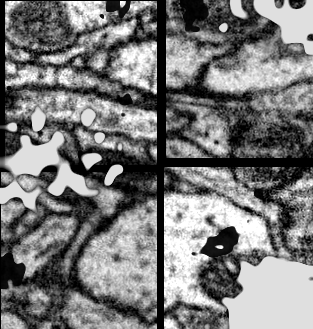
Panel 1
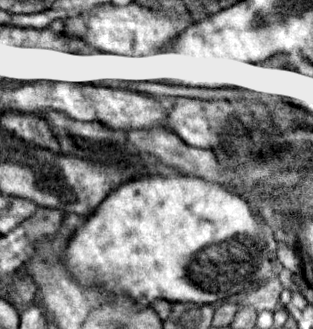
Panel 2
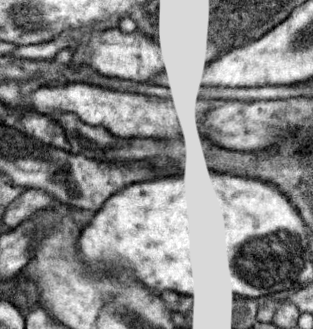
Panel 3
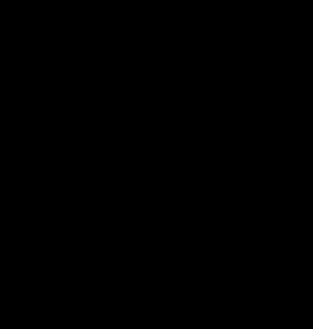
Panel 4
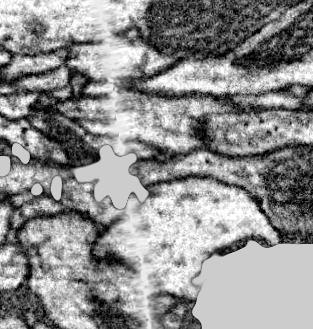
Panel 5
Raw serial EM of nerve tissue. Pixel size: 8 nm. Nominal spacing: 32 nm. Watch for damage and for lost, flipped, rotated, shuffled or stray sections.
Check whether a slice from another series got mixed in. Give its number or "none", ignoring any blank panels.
none

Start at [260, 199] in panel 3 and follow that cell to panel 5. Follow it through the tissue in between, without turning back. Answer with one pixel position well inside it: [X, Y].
[197, 239]

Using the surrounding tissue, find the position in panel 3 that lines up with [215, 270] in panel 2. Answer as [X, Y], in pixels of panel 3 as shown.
[257, 265]

